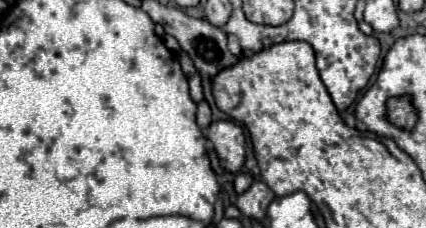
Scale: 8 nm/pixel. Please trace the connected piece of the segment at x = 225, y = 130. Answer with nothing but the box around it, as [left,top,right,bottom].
[207,121,245,173]

